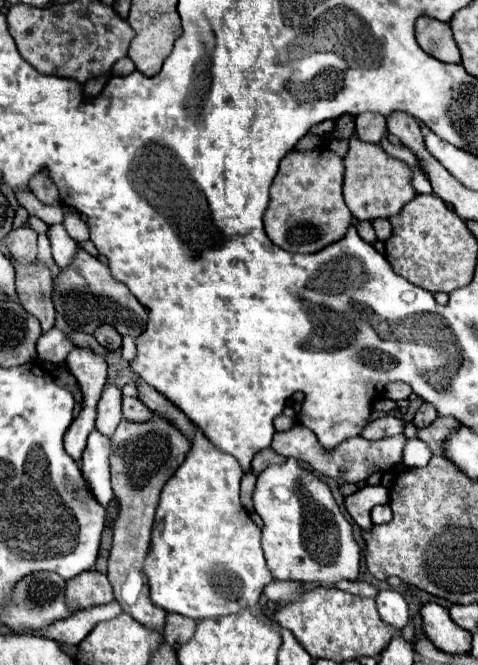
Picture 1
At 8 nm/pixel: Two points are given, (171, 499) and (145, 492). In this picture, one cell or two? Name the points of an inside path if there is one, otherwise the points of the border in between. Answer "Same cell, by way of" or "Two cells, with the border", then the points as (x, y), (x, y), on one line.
Two cells, with the border (146, 575), (143, 571), (143, 565), (149, 554), (151, 531), (162, 488), (186, 459), (190, 451), (191, 441)

